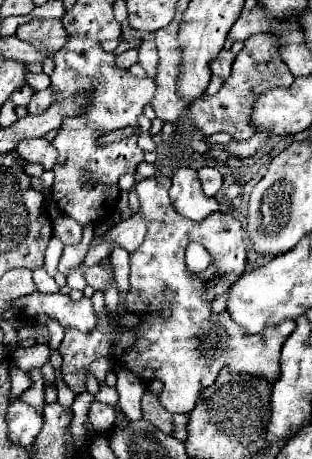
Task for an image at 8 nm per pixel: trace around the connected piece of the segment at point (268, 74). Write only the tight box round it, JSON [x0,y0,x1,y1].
[186,33,294,141]

